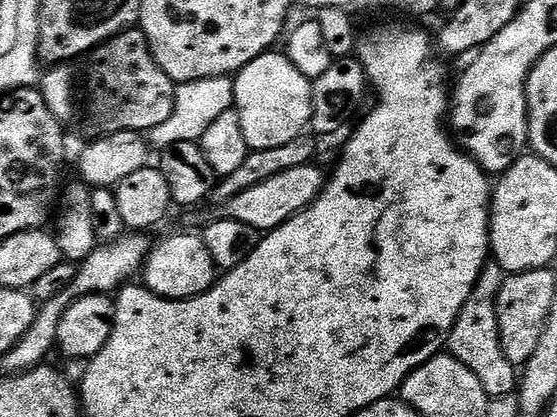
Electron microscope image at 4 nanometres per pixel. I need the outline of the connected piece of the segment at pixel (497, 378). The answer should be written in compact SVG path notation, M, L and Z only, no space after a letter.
M492 259L485 262L475 287L471 287L467 303L463 303L463 311L459 311L459 319L455 319L451 327L447 342L448 353L474 373L490 399L512 397L519 388L518 366L512 365L507 355L503 355L503 343L499 339L497 300L506 276L499 262Z

